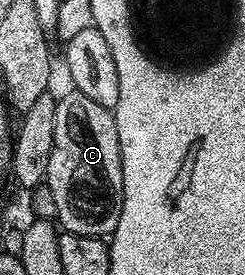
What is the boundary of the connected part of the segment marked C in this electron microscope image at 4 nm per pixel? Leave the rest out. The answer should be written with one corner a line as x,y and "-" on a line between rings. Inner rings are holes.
70,90
66,97
58,100
56,135
52,138
52,158
48,158
44,183
52,190
52,198
56,198
57,223
65,231
99,238
113,234
120,222
122,209
122,155
118,127
111,109
99,106
77,90

